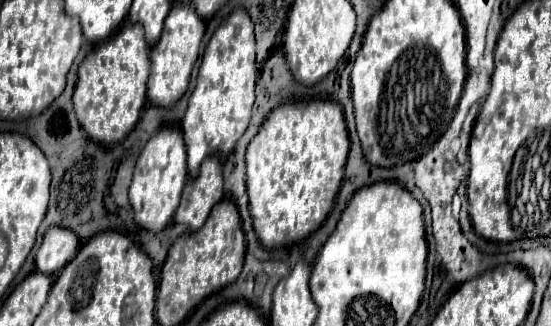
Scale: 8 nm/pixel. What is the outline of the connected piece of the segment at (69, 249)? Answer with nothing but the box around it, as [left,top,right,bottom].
[36,227,80,275]

